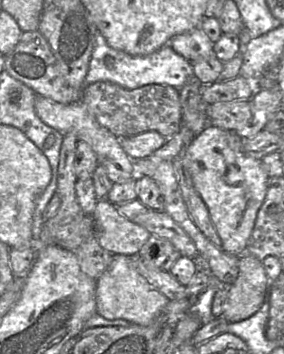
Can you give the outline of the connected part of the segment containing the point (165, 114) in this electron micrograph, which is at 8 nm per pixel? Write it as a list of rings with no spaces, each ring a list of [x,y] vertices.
[[[99,81],[82,88],[80,101],[101,126],[119,139],[147,131],[157,131],[170,139],[181,129],[179,91],[175,87],[159,84],[128,90],[112,82]]]

